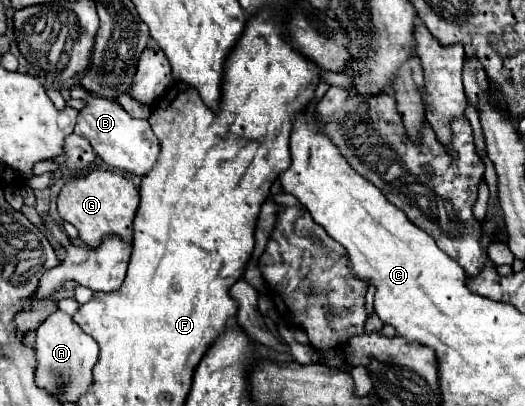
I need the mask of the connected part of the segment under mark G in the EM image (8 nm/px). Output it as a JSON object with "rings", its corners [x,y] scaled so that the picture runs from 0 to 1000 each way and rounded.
{"rings":[[[183,414],[118,458],[110,483],[110,527],[118,542],[149,562],[152,586],[164,606],[183,611],[198,576],[225,576],[240,596],[251,596],[251,547],[263,498],[267,498],[263,463],[244,433]]]}

